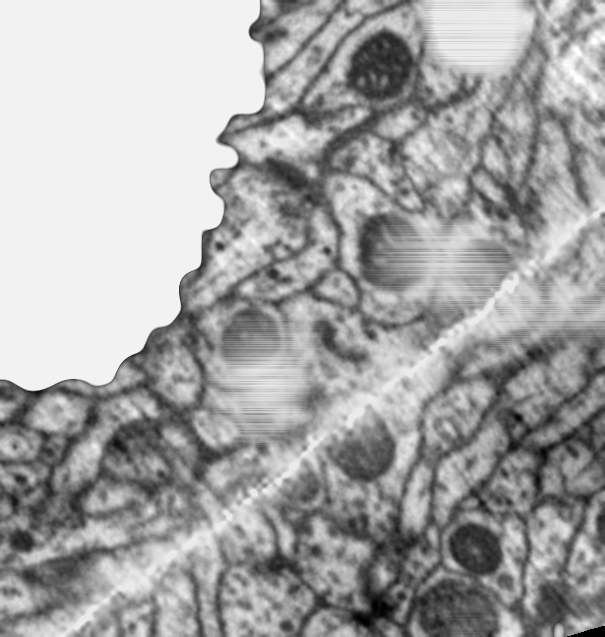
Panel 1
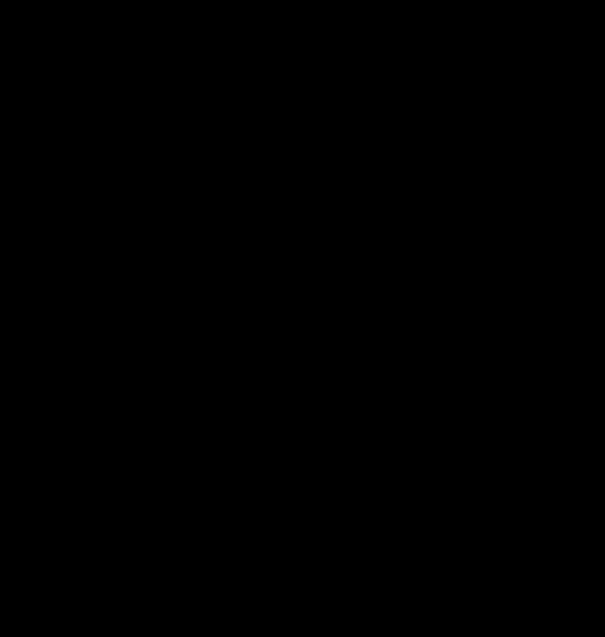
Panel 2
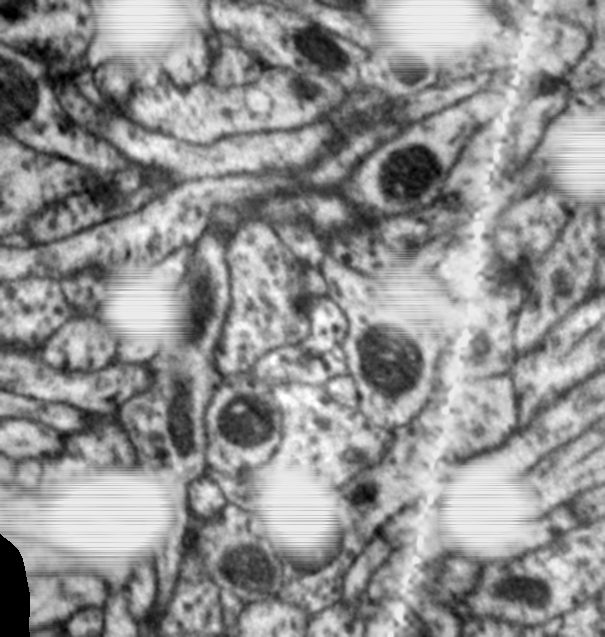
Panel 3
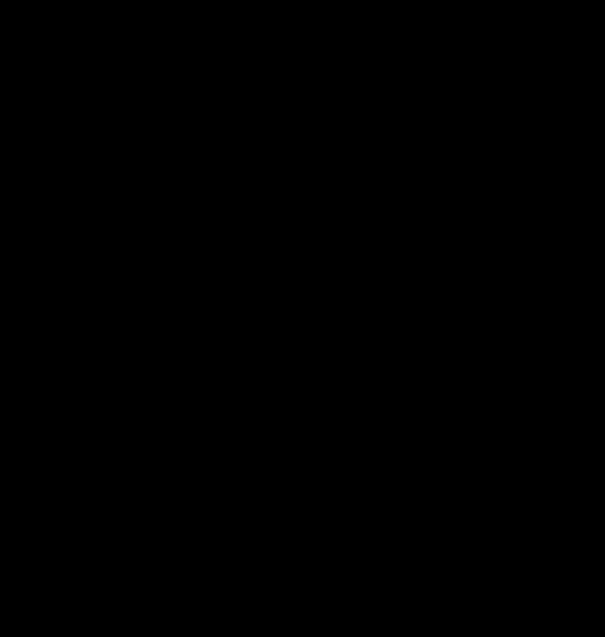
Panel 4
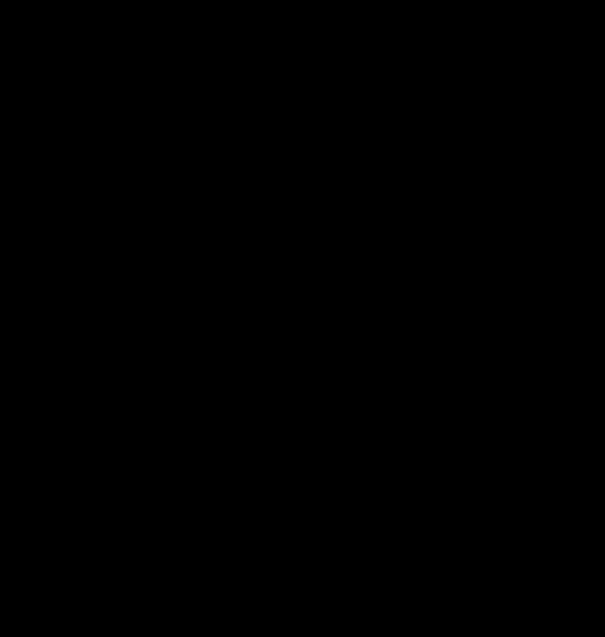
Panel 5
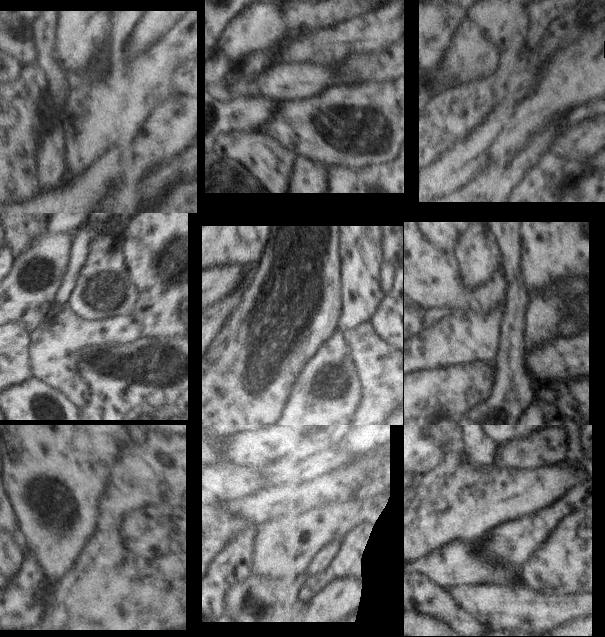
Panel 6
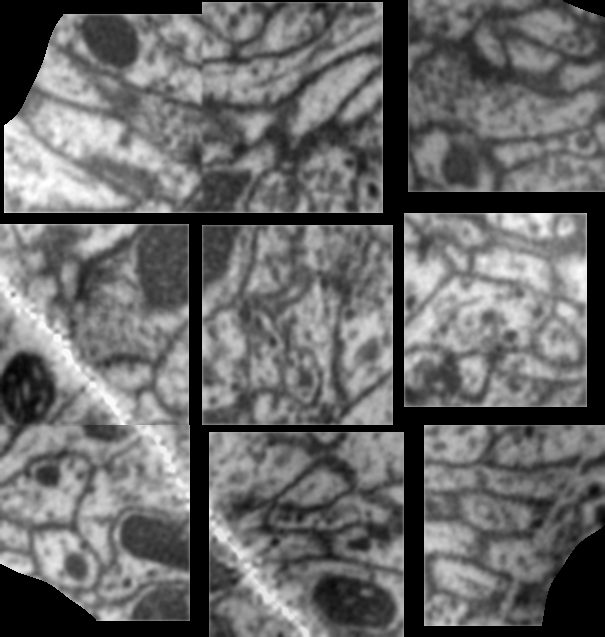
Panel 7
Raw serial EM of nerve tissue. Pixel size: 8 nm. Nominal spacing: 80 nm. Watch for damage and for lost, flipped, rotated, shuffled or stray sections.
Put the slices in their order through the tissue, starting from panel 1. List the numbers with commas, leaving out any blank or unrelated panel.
1, 3, 6, 7

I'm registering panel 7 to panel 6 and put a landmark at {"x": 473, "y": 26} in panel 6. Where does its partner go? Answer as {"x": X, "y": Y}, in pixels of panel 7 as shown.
{"x": 558, "y": 324}

